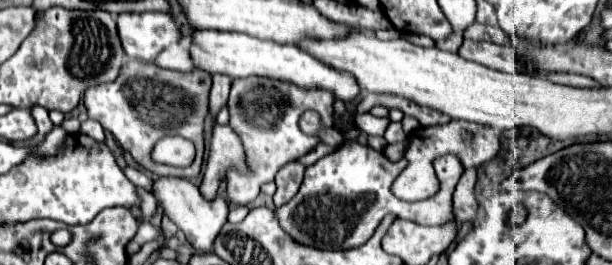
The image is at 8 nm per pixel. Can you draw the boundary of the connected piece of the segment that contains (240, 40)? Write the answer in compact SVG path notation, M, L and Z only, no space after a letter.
M194 30L192 32L192 46L190 58L198 70L210 74L226 74L230 78L246 78L246 76L266 76L294 82L302 88L324 88L332 90L338 100L352 100L356 98L358 84L352 76L340 70L330 70L330 66L310 58L302 50L292 44L278 44L270 40L260 40L254 36L238 34L238 32L218 32L218 30Z

